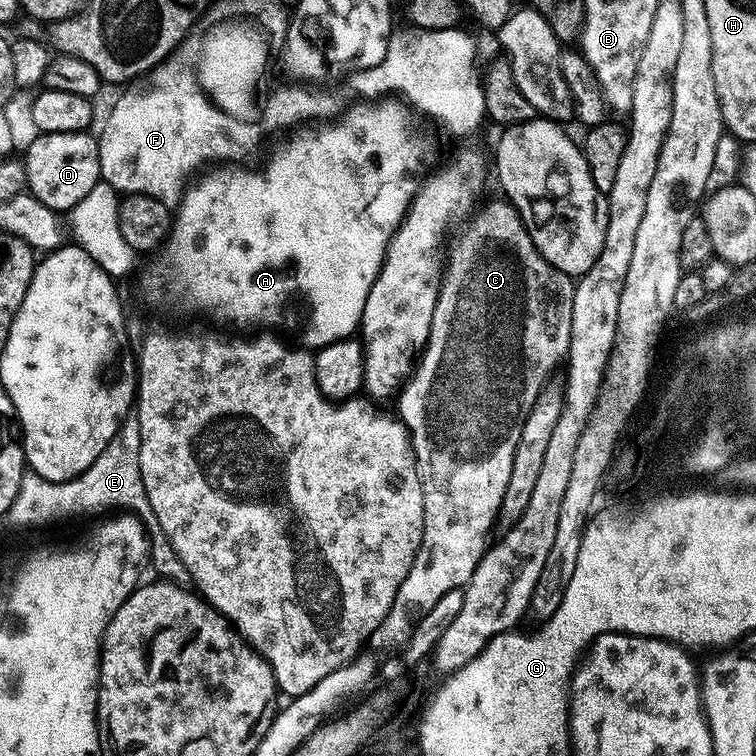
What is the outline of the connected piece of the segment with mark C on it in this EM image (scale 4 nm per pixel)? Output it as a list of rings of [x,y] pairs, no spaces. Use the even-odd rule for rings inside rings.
[[[499,199],[490,201],[484,209],[481,207],[463,225],[463,228],[465,227],[464,233],[453,242],[452,249],[451,244],[447,249],[444,278],[440,282],[440,293],[438,294],[438,302],[434,306],[434,318],[430,326],[428,340],[419,353],[410,375],[403,381],[398,392],[398,397],[400,396],[398,419],[408,429],[408,436],[412,439],[412,453],[416,456],[416,473],[420,475],[422,482],[424,529],[422,530],[422,542],[418,546],[418,554],[414,558],[414,566],[410,566],[410,574],[406,574],[402,586],[398,586],[398,594],[394,594],[394,602],[390,606],[382,625],[385,633],[387,631],[392,632],[392,640],[397,646],[408,643],[417,619],[423,616],[424,611],[430,606],[434,606],[434,602],[438,602],[438,598],[442,598],[442,594],[446,594],[446,590],[463,588],[464,585],[471,582],[474,570],[480,564],[480,559],[490,544],[488,531],[493,531],[496,516],[499,514],[499,507],[502,506],[502,496],[506,491],[510,472],[513,469],[515,447],[518,446],[523,423],[526,422],[535,400],[545,391],[544,383],[547,382],[548,375],[555,370],[556,363],[559,360],[561,363],[568,355],[570,318],[574,310],[573,277],[566,275],[565,272],[558,271],[553,264],[546,262],[546,258],[542,258],[538,246],[534,246],[534,242],[522,222],[518,210],[513,204],[509,204],[507,199]]]

